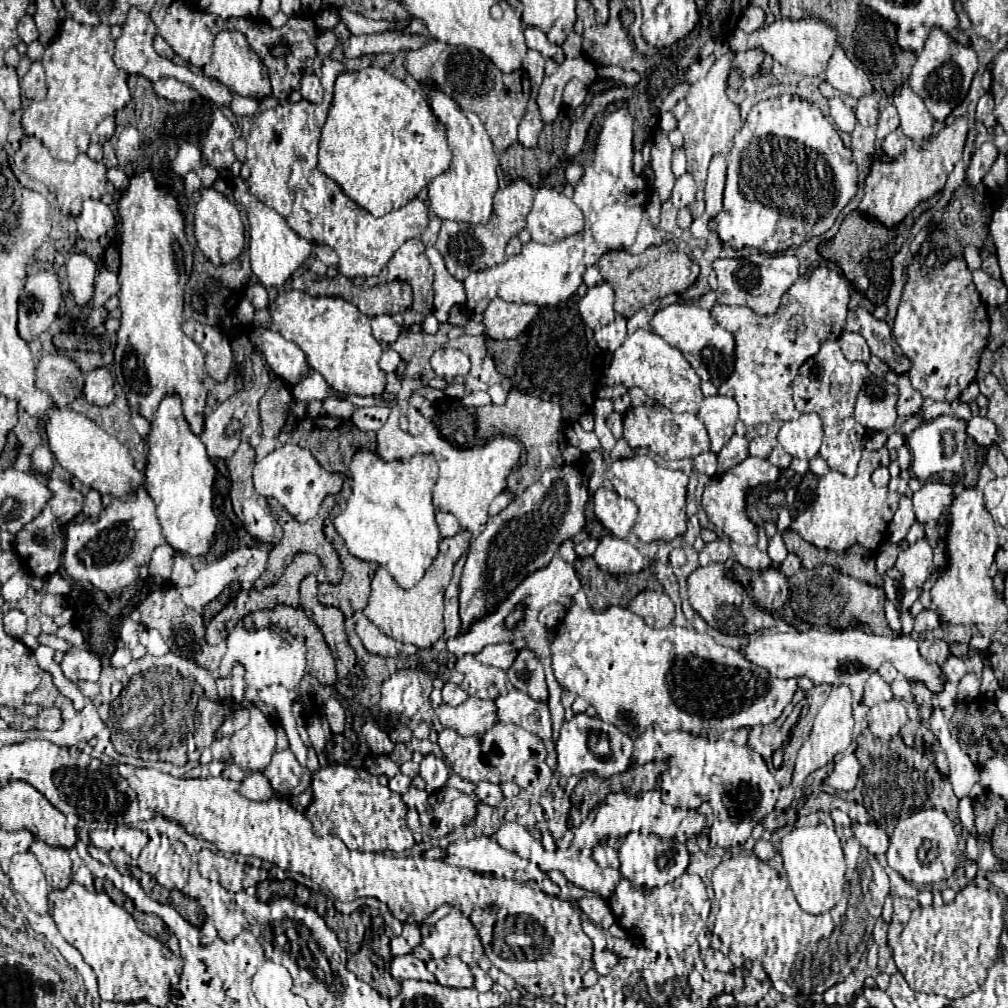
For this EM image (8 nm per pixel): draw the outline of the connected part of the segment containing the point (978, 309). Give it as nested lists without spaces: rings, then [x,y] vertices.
[[[916,255],[914,263],[908,267],[908,281],[904,283],[892,335],[904,357],[910,359],[908,377],[912,387],[924,398],[934,401],[954,401],[968,387],[968,383],[974,381],[980,353],[988,343],[986,307],[980,301],[980,295],[972,283],[972,273],[966,267],[964,259],[952,259],[946,265],[932,269],[930,273],[918,271],[918,265],[920,265],[920,257]]]

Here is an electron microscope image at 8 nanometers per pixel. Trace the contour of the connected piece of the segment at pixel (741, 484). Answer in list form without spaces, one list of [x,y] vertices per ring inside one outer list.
[[[748,457],[744,459],[740,465],[736,465],[734,469],[726,471],[722,477],[714,479],[704,495],[702,495],[702,507],[704,511],[708,513],[708,519],[728,537],[731,543],[731,547],[734,551],[735,560],[742,565],[742,559],[738,559],[738,547],[736,545],[742,545],[742,547],[752,547],[756,545],[758,540],[757,526],[750,521],[746,514],[746,507],[744,507],[744,495],[746,495],[746,489],[752,487],[752,485],[760,485],[760,483],[770,483],[770,481],[776,481],[780,477],[780,469],[774,467],[768,459],[756,459],[756,457]]]

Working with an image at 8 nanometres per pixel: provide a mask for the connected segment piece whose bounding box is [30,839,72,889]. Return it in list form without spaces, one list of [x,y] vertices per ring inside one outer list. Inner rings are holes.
[[[34,841],[30,851],[34,853],[34,857],[38,859],[38,863],[42,865],[42,871],[46,875],[46,881],[54,887],[54,889],[64,889],[70,879],[72,879],[72,861],[68,857],[66,849],[54,849],[42,841]]]

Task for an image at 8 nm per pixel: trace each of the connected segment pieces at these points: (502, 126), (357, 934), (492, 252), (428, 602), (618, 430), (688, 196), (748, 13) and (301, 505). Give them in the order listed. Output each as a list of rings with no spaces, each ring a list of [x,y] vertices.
[[[432,39],[420,49],[408,51],[404,67],[416,81],[422,83],[424,91],[426,91],[424,83],[426,79],[430,79],[432,83],[436,83],[440,91],[450,95],[464,111],[476,113],[482,119],[498,153],[516,143],[518,123],[522,121],[530,97],[530,81],[522,69],[506,75],[498,71],[498,67],[494,67],[494,63],[480,51],[466,47],[450,47],[436,39]]]
[[[334,907],[328,909],[328,917],[326,917],[326,925],[338,935],[338,939],[342,943],[348,945],[350,953],[356,953],[360,943],[364,940],[366,927],[362,923],[362,915],[360,910],[356,910],[352,915],[342,915],[338,913]]]
[[[516,179],[510,185],[500,187],[494,193],[494,211],[492,211],[488,223],[474,225],[472,235],[470,235],[468,223],[442,221],[442,229],[440,229],[436,245],[438,245],[438,251],[442,253],[442,257],[446,261],[446,269],[458,281],[462,281],[472,271],[480,271],[480,269],[502,263],[506,259],[506,255],[504,255],[506,243],[510,241],[510,237],[516,237],[526,227],[526,215],[532,207],[532,201],[534,201],[534,189],[530,187],[530,183],[524,179]]]
[[[462,531],[450,539],[440,541],[440,551],[434,563],[426,569],[426,575],[418,585],[412,589],[402,589],[394,583],[390,573],[384,567],[378,567],[374,579],[372,579],[372,593],[368,599],[368,605],[364,609],[364,615],[388,637],[402,641],[402,643],[412,643],[420,649],[428,649],[434,645],[442,635],[444,635],[444,623],[442,623],[442,613],[444,613],[444,591],[452,579],[452,569],[456,561],[460,559],[462,553],[466,553],[470,545],[470,533]]]
[[[610,413],[610,417],[606,419],[606,425],[610,427],[610,431],[614,433],[616,439],[622,437],[622,415],[618,415],[618,413]]]
[[[684,173],[682,177],[676,179],[674,191],[672,191],[672,205],[676,209],[692,207],[694,195],[696,195],[696,183],[694,183],[694,179],[692,179],[690,173]]]
[[[750,5],[750,7],[744,11],[738,27],[740,27],[742,31],[746,31],[746,33],[754,33],[756,29],[762,27],[762,23],[764,23],[764,11],[762,11],[760,7],[756,7],[756,5]]]
[[[282,445],[254,465],[256,493],[260,493],[262,497],[274,497],[296,521],[312,519],[318,513],[322,499],[330,493],[340,491],[342,479],[342,475],[332,475],[324,471],[312,457],[312,453],[298,445]]]

